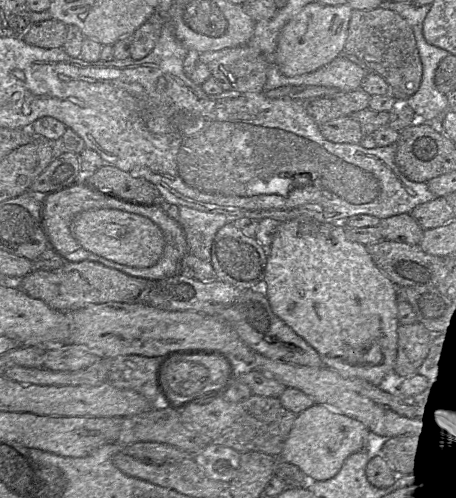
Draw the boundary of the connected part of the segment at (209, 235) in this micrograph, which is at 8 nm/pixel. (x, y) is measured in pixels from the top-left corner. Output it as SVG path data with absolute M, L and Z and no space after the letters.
M179 206L178 222L186 236L188 253L205 261L211 261L214 237L229 221L223 214Z

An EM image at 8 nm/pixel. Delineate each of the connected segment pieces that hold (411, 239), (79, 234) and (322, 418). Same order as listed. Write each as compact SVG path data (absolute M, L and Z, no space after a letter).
M410 213L398 214L382 219L378 227L383 239L409 245L419 245L424 233L424 230Z
M91 209L78 214L71 232L82 248L96 255L134 268L154 266L161 258L165 237L149 218L117 209Z
M315 404L297 415L279 458L298 467L309 481L326 481L337 475L350 455L366 450L369 434L360 421Z

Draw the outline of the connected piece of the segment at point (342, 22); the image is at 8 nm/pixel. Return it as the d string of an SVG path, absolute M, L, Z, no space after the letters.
M319 2L306 5L283 28L274 55L274 63L287 77L318 70L344 54L353 10L346 6L328 6Z

